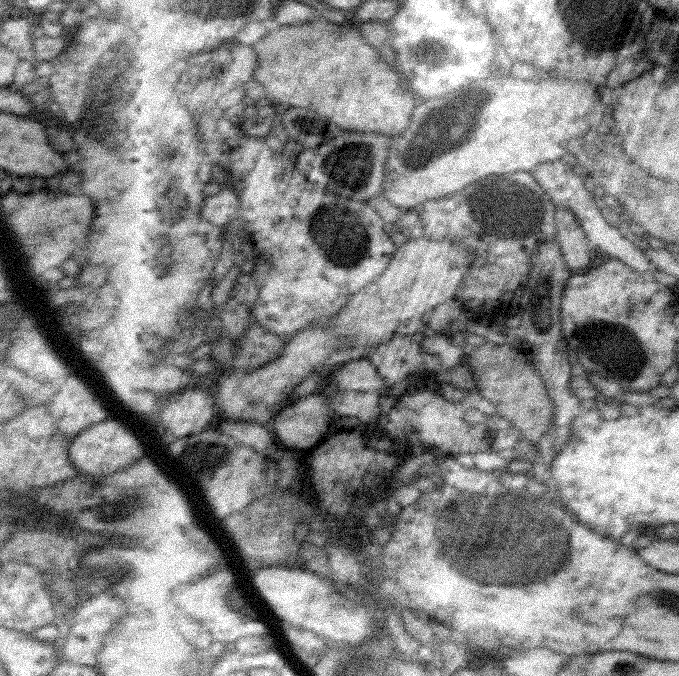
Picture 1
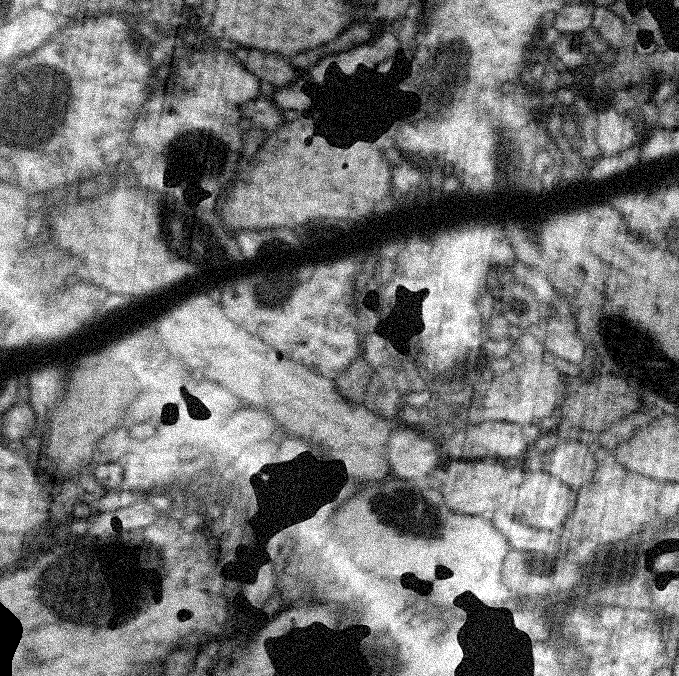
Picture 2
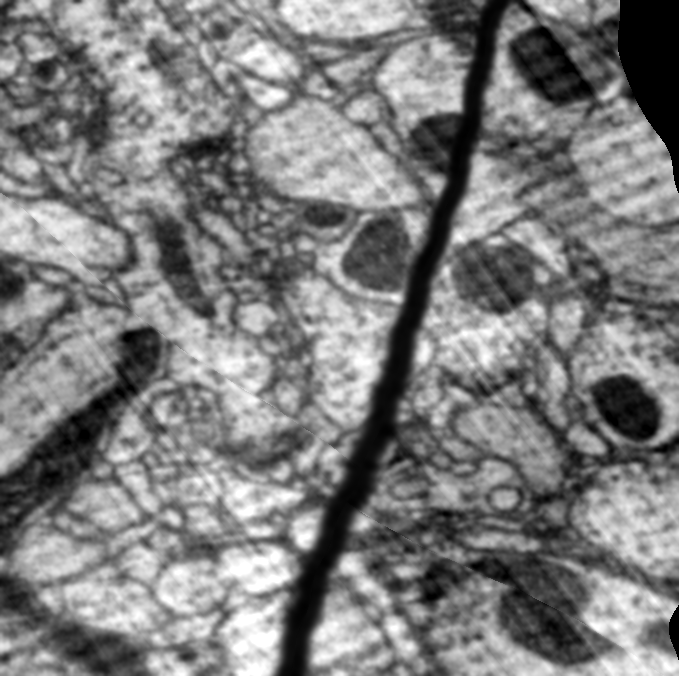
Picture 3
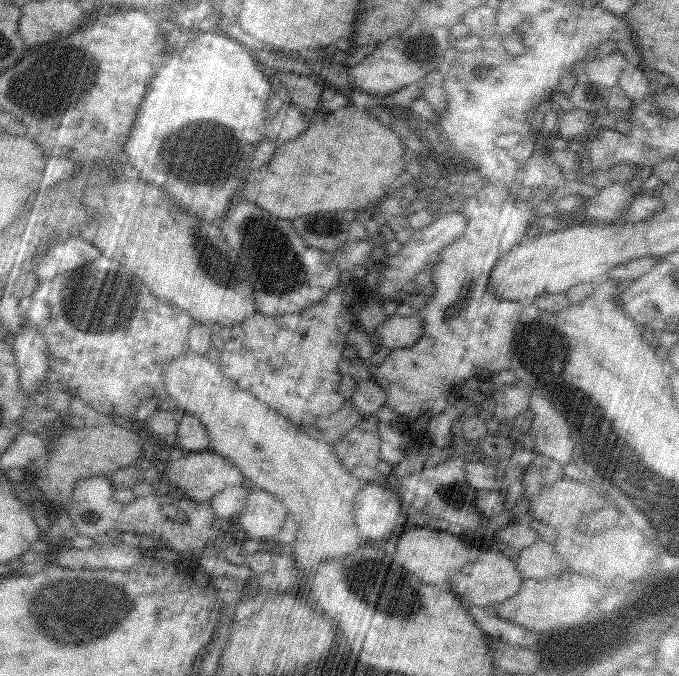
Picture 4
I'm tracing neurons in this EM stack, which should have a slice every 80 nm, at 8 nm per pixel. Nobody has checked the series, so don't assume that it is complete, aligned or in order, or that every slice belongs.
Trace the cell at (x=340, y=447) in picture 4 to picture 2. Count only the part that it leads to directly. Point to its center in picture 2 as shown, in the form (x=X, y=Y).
(x=382, y=398)

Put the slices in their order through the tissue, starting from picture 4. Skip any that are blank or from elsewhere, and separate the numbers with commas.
4, 3, 2, 1

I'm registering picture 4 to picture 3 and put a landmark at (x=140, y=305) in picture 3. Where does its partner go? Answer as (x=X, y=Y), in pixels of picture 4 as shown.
(x=500, y=323)

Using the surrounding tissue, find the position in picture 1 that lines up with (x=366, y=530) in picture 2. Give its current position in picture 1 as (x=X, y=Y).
(x=233, y=482)

